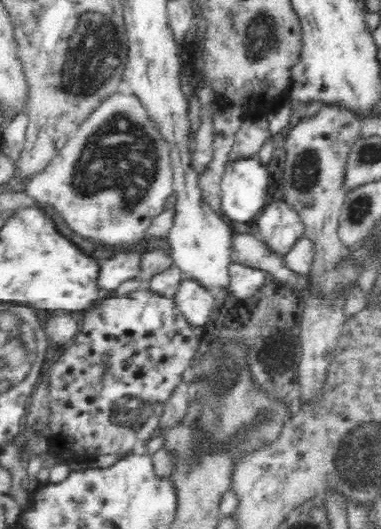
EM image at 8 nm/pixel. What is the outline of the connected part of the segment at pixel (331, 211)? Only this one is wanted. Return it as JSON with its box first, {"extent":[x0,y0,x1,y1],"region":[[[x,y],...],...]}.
{"extent":[280,104,362,276],"region":[[[323,104],[314,117],[301,119],[286,136],[284,148],[287,160],[285,160],[280,198],[299,215],[299,220],[304,226],[304,236],[312,242],[315,249],[310,276],[326,276],[327,273],[339,272],[338,268],[349,250],[339,238],[338,224],[347,193],[343,187],[346,161],[352,144],[360,138],[361,128],[362,121],[357,111],[350,110],[342,104]]]}

